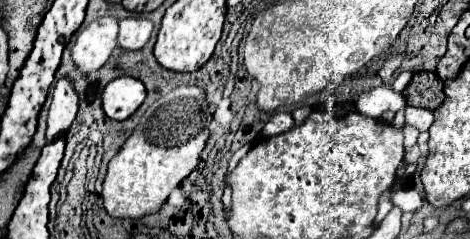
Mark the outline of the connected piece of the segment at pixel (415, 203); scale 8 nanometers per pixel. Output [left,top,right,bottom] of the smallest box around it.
[389,189,421,213]

